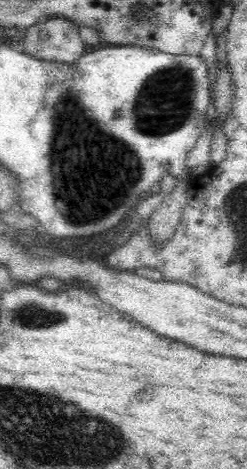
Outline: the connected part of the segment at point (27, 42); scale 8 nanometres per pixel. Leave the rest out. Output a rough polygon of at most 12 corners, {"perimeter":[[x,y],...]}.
{"perimeter":[[50,17],[26,29],[22,51],[76,63],[85,53],[78,27]]}

